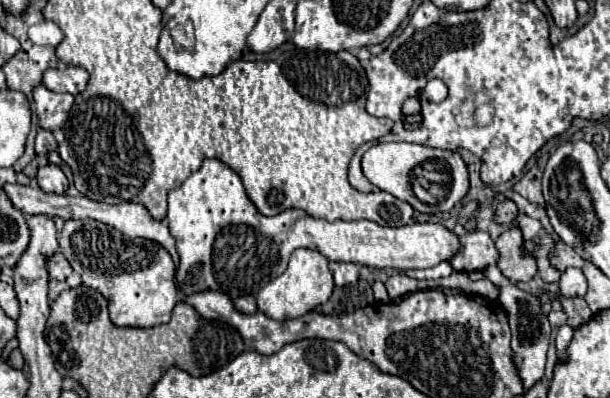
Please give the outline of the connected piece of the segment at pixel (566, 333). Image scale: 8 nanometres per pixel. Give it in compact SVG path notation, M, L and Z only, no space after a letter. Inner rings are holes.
M567 323L561 325L559 331L557 331L557 337L555 337L557 339L557 355L559 355L561 361L565 361L565 349L567 349L567 343L571 341L571 337L573 337L573 331L575 329L571 325L567 325Z

